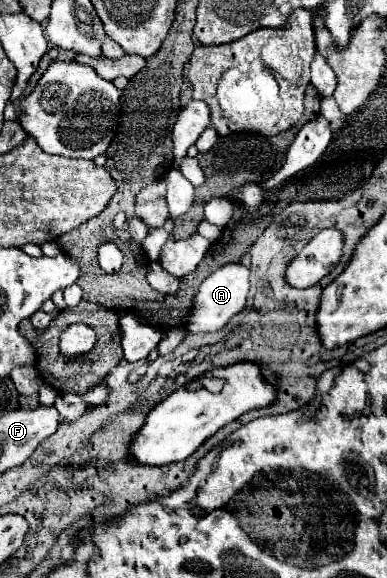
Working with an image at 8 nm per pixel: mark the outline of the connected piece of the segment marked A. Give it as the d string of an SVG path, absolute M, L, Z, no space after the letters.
M226 263L220 269L216 269L214 273L210 273L202 281L202 285L194 297L194 307L188 315L186 329L190 333L220 331L236 313L240 313L244 309L246 295L248 295L248 275L250 275L250 269L244 267L242 263Z

